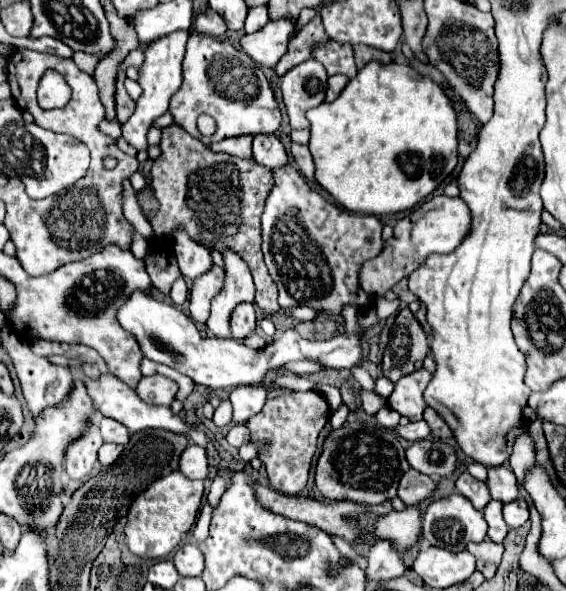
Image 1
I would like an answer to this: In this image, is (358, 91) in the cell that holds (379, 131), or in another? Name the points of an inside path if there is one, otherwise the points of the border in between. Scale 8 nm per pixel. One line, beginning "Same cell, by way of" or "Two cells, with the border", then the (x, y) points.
Same cell, by way of (364, 112)

